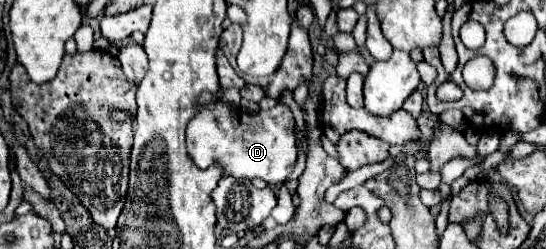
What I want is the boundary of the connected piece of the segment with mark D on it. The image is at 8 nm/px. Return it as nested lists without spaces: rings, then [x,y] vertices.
[[[223,103],[215,107],[201,107],[193,117],[193,123],[187,125],[187,151],[201,169],[219,163],[225,175],[247,179],[259,177],[269,185],[285,183],[297,163],[295,119],[283,103],[259,113],[233,111]]]

